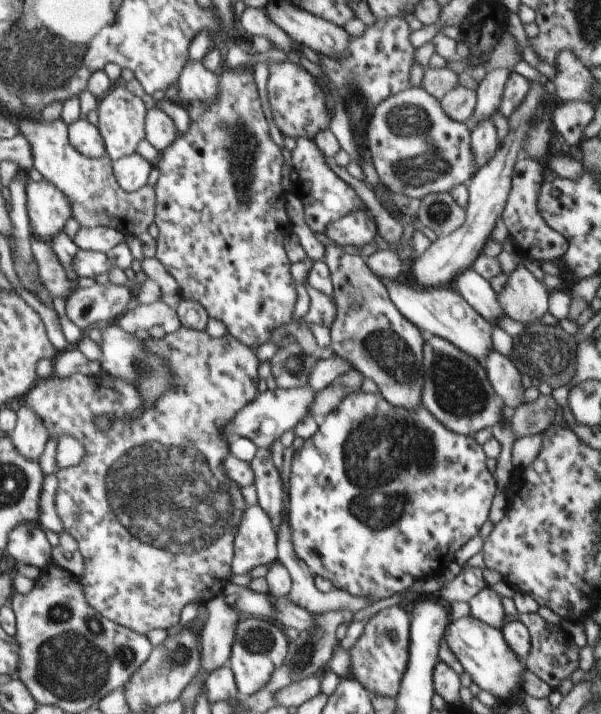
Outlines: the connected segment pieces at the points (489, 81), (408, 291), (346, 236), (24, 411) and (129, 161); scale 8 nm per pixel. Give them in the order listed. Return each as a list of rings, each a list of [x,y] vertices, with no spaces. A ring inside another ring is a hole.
[[[507,69],[488,70],[487,75],[477,85],[477,103],[467,126],[472,129],[479,122],[491,120],[501,105],[503,90],[510,71]]]
[[[389,279],[380,280],[385,284],[390,298],[399,311],[422,332],[431,332],[448,340],[475,358],[480,364],[493,351],[491,324],[481,317],[454,288],[438,287],[437,289],[414,290],[414,287],[406,282],[401,284]]]
[[[354,209],[340,220],[331,222],[324,232],[330,242],[338,246],[358,246],[373,243],[378,227],[370,214],[370,210]]]
[[[18,405],[17,423],[10,434],[18,452],[29,459],[39,459],[49,439],[43,418],[28,405]]]
[[[134,152],[114,161],[113,170],[124,190],[136,192],[148,182],[152,164]]]

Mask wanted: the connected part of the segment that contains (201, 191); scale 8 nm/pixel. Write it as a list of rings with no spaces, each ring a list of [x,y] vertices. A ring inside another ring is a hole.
[[[240,66],[234,69],[224,70],[219,75],[219,93],[215,99],[207,101],[192,101],[187,105],[187,110],[192,115],[192,125],[189,131],[178,134],[176,140],[165,148],[158,159],[156,167],[160,171],[158,182],[155,184],[157,208],[155,223],[159,228],[157,238],[157,251],[155,257],[164,265],[166,272],[174,277],[174,280],[181,288],[181,295],[186,300],[195,300],[204,306],[210,317],[220,320],[226,326],[228,332],[254,350],[265,342],[270,342],[270,332],[281,324],[292,321],[292,312],[296,304],[296,282],[290,274],[290,260],[284,249],[281,228],[278,220],[274,218],[278,200],[286,194],[282,189],[282,165],[285,163],[280,147],[272,141],[268,127],[268,118],[262,110],[262,100],[258,95],[258,87],[254,81],[254,70],[247,66]]]

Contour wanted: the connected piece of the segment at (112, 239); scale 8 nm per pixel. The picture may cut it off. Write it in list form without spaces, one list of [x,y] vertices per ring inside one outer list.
[[[80,227],[73,236],[74,244],[79,249],[100,251],[107,253],[119,242],[125,240],[125,235],[117,231],[114,227]]]

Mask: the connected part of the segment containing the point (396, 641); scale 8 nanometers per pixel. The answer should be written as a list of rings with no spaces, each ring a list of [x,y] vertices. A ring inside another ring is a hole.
[[[402,604],[380,610],[365,622],[365,629],[349,651],[351,669],[356,679],[368,692],[396,698],[400,683],[409,663],[411,618]]]

